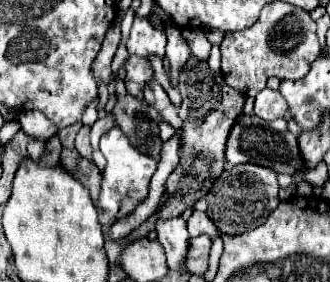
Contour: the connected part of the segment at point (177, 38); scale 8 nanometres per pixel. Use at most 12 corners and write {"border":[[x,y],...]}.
{"border":[[165,20],[167,58],[173,84],[191,56],[179,26]]}

